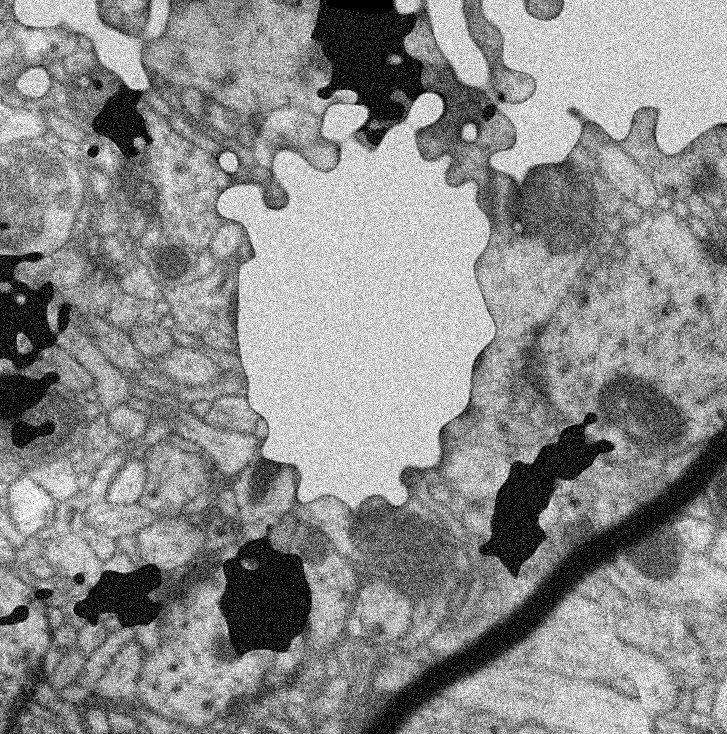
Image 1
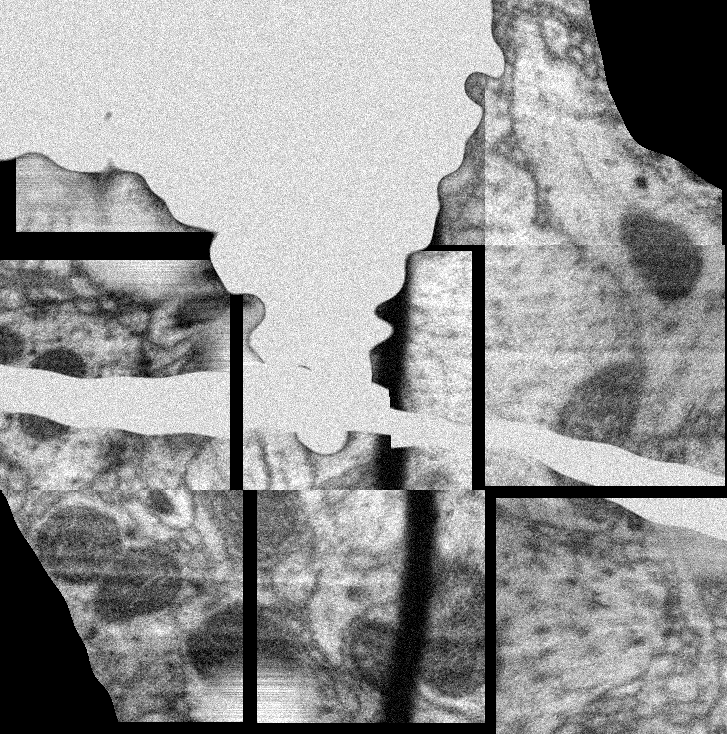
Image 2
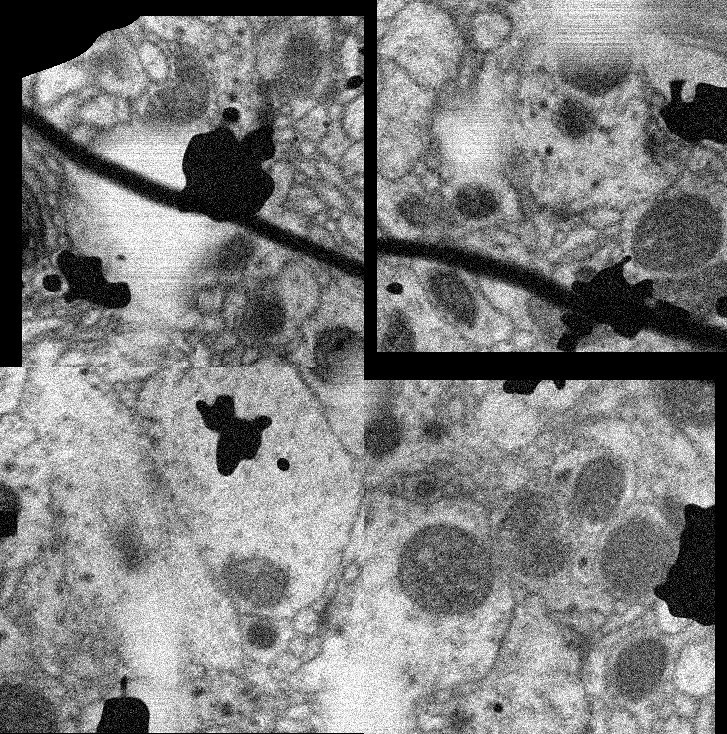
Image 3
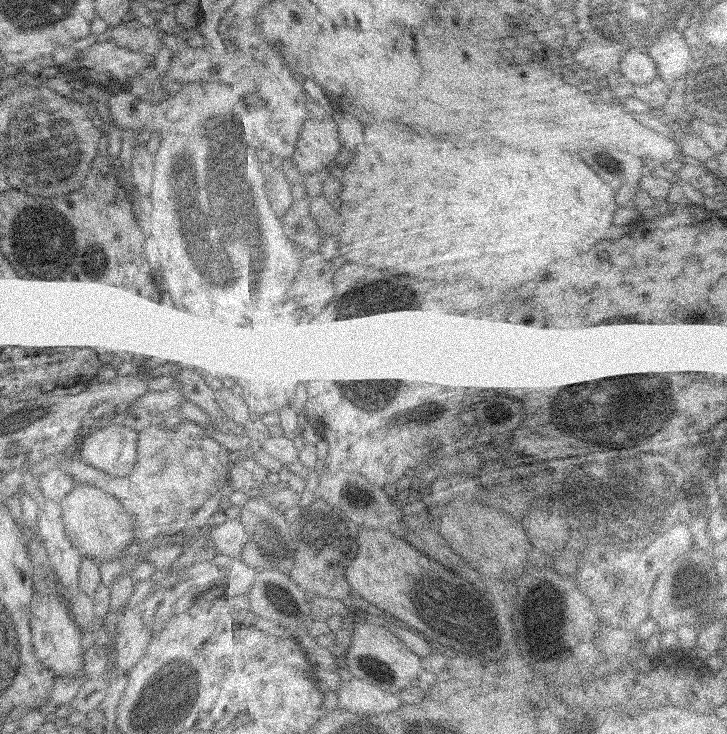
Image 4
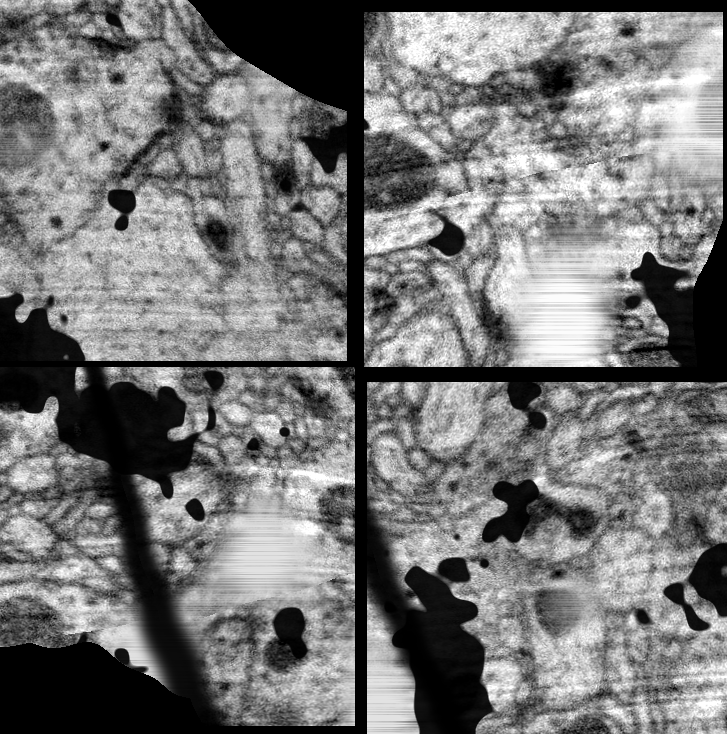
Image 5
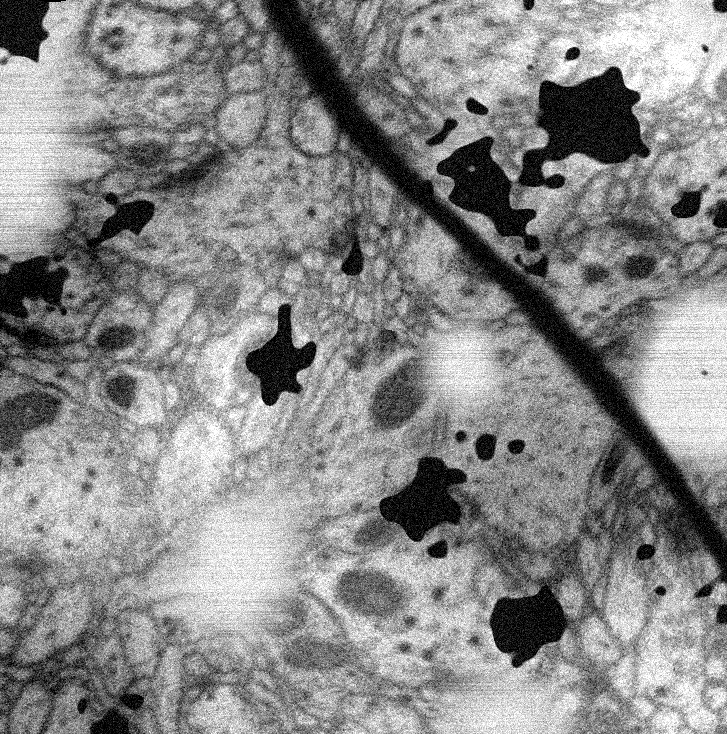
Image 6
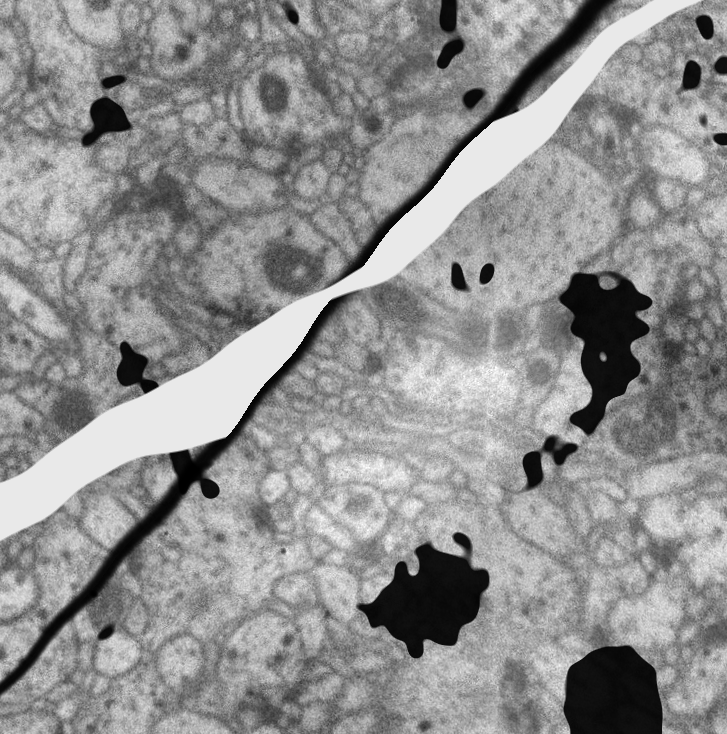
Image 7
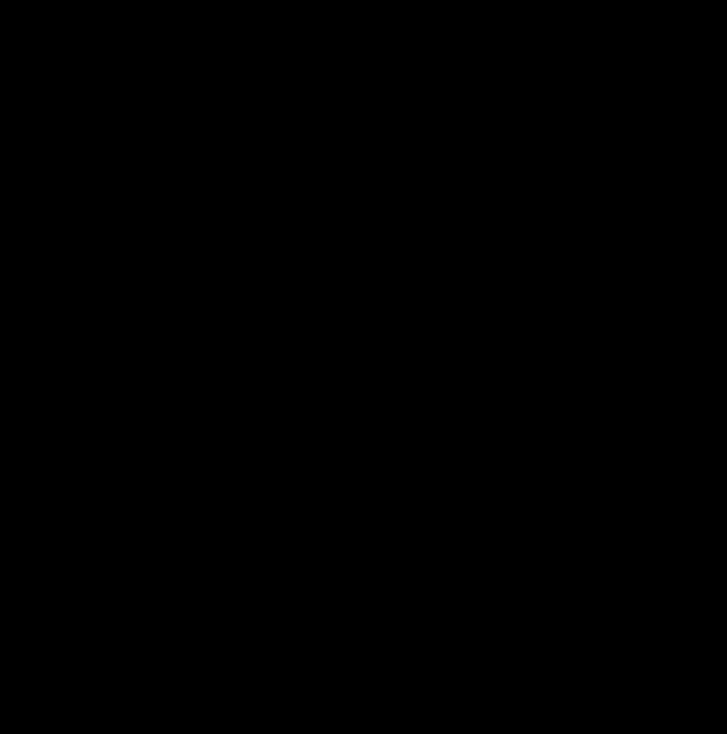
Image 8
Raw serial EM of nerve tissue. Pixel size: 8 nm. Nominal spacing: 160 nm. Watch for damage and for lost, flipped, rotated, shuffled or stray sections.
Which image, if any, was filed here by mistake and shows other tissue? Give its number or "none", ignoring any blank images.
none

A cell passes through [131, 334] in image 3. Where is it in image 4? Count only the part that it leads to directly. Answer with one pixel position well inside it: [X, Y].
[252, 91]

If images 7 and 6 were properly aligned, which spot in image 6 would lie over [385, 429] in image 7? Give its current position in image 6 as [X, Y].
[323, 384]

